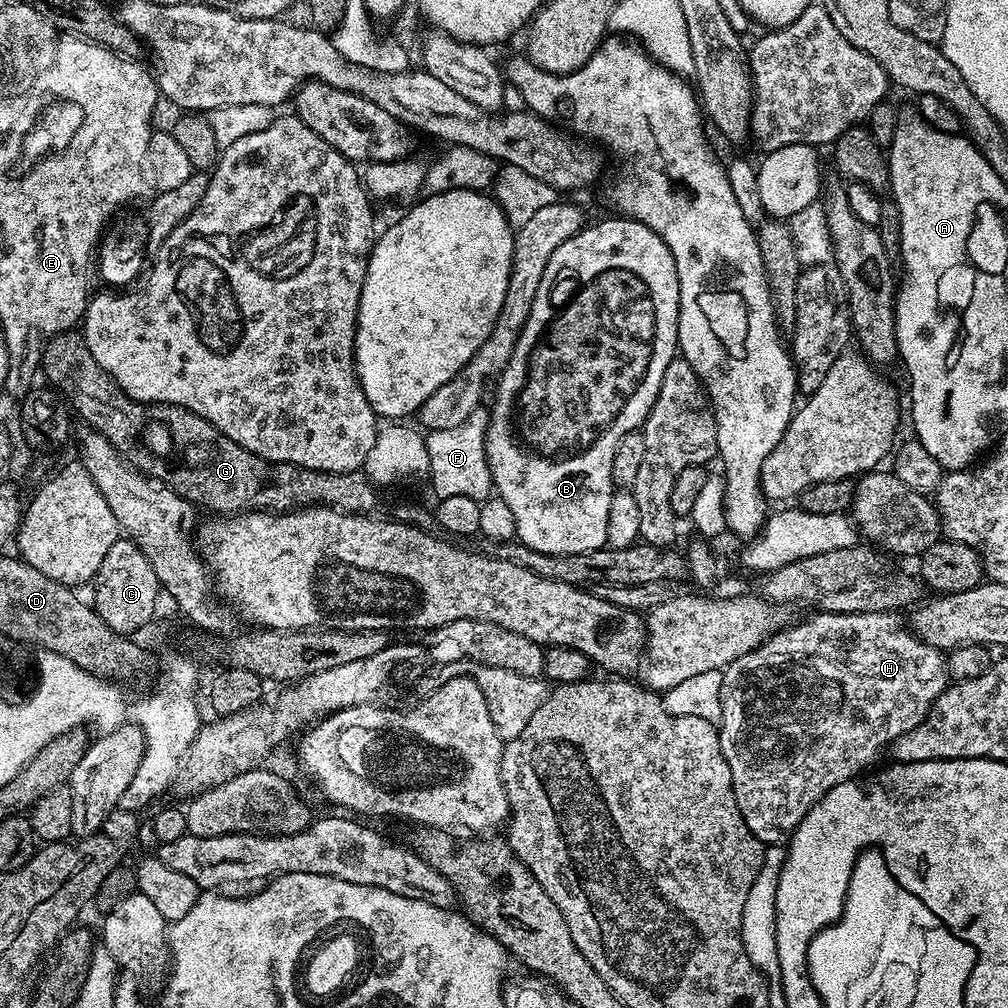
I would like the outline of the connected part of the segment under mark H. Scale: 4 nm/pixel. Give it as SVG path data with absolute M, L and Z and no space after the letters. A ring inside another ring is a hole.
M895 611L809 615L807 619L816 630L816 638L820 634L822 640L816 650L810 650L814 656L806 660L808 672L800 672L800 664L788 668L792 678L790 688L784 688L784 672L782 684L766 684L772 680L760 678L754 670L748 670L766 664L764 656L774 652L774 642L767 639L728 665L730 674L724 674L724 699L718 721L720 745L726 766L730 766L738 810L746 826L766 846L783 845L802 818L806 818L808 811L829 790L859 777L865 771L863 768L887 744L888 747L895 745L899 736L917 728L927 718L938 697L948 689L950 677L945 653L921 639L896 616L899 615Z

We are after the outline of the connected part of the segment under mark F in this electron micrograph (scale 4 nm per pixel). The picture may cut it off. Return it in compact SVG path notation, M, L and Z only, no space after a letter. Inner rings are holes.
M481 406L458 426L438 428L427 433L429 466L426 476L432 479L432 488L437 492L437 497L454 498L454 494L462 494L466 498L482 501L493 495L492 471L486 452L489 419L489 409Z

